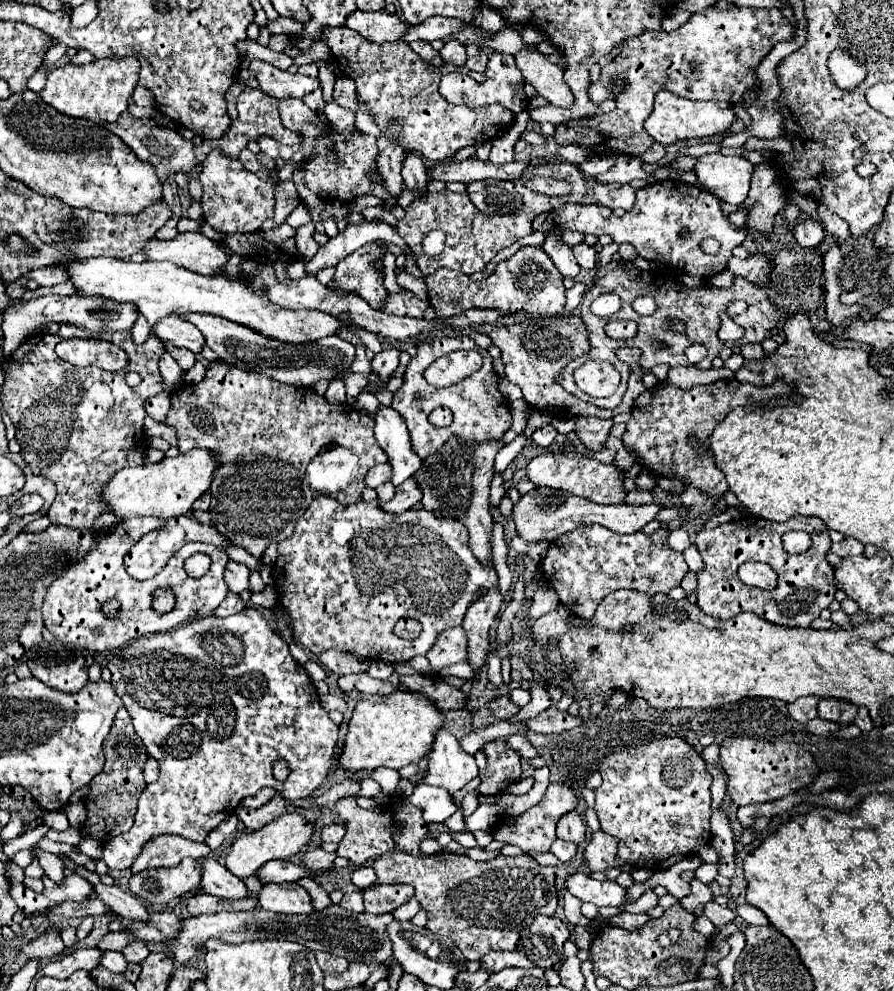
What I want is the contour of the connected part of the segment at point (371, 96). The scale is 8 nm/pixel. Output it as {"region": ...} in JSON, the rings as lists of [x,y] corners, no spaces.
{"region":[[[323,27],[319,41],[329,45],[333,57],[337,59],[339,71],[355,81],[357,99],[367,105],[369,113],[373,113],[373,119],[381,133],[385,133],[387,125],[391,125],[393,121],[401,125],[399,145],[407,153],[419,153],[433,163],[449,161],[463,147],[491,141],[515,119],[515,115],[511,111],[505,111],[505,107],[501,105],[463,107],[445,101],[439,93],[439,81],[447,73],[465,73],[477,83],[485,81],[485,73],[455,65],[435,67],[431,63],[425,63],[407,43],[369,43],[347,27]]]}

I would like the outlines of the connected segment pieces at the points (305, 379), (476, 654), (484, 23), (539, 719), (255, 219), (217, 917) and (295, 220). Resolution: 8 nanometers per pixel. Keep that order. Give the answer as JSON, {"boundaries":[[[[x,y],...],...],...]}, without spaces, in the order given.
{"boundaries":[[[[181,315],[185,321],[193,323],[203,337],[207,339],[207,345],[223,357],[229,365],[235,367],[247,367],[249,371],[257,371],[263,375],[269,375],[271,379],[277,379],[287,385],[295,387],[311,387],[315,381],[323,377],[335,377],[349,373],[349,367],[355,359],[355,347],[337,335],[329,335],[319,339],[319,343],[307,343],[305,347],[293,347],[289,343],[277,343],[271,339],[265,339],[257,335],[255,331],[249,331],[245,327],[237,327],[237,323],[229,319],[221,319],[217,315]]],[[[499,589],[489,591],[479,599],[473,607],[469,607],[461,627],[467,633],[467,661],[473,669],[473,679],[477,679],[481,667],[485,665],[485,657],[489,655],[489,629],[501,609]]],[[[485,7],[483,11],[481,11],[481,25],[479,25],[485,33],[497,33],[497,31],[501,31],[503,27],[505,27],[505,21],[501,19],[501,15],[495,11],[495,9],[489,9],[489,7]]],[[[551,707],[549,711],[543,711],[535,719],[531,719],[527,723],[527,729],[533,729],[537,733],[563,733],[583,723],[585,723],[583,717],[573,717],[567,711],[557,711],[557,707]]],[[[213,151],[205,163],[199,177],[203,185],[203,219],[221,233],[253,233],[261,229],[265,219],[273,217],[273,183],[261,181],[255,173],[245,171],[237,159],[225,159],[221,151]]],[[[339,905],[313,911],[309,915],[281,915],[265,911],[263,907],[255,907],[243,913],[213,913],[213,915],[197,915],[183,921],[183,929],[175,937],[167,949],[175,955],[175,961],[185,965],[191,957],[195,957],[197,949],[205,947],[205,941],[211,937],[225,939],[227,943],[245,943],[251,939],[287,939],[297,941],[311,951],[327,951],[339,957],[345,957],[349,963],[361,961],[365,965],[381,965],[393,959],[393,943],[387,935],[387,925],[393,921],[391,913],[385,915],[369,915],[369,913],[349,913]]],[[[300,203],[286,219],[286,223],[288,223],[293,228],[299,228],[310,221],[311,215],[303,203]]]]}

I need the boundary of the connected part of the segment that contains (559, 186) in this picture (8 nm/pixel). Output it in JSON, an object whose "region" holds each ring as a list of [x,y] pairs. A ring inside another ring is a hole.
{"region":[[[535,175],[523,183],[527,189],[543,195],[569,195],[569,183],[560,179],[544,179]]]}

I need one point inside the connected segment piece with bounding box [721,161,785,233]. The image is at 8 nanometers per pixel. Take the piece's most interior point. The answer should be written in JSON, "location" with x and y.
{"location":[766,196]}

